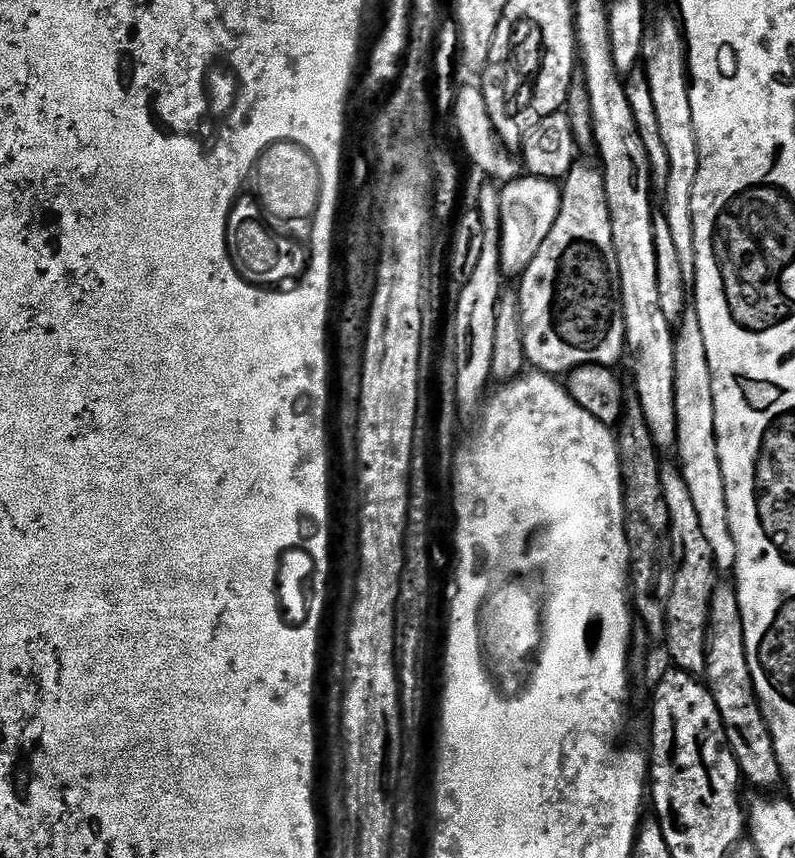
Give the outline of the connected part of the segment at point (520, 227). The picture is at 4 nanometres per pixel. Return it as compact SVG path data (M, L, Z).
M521 176L505 183L500 193L500 270L505 277L519 278L534 262L534 254L554 226L561 209L561 187L555 182L536 176Z

